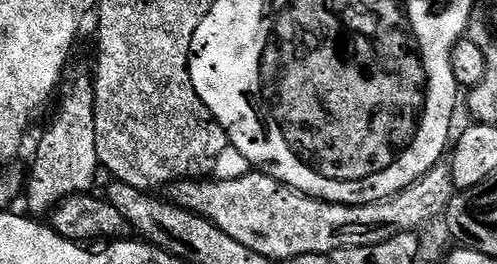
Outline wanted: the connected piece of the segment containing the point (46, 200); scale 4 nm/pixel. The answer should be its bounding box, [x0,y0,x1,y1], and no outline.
[23,77,101,219]

